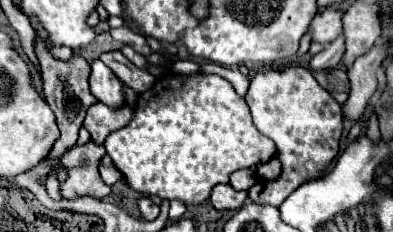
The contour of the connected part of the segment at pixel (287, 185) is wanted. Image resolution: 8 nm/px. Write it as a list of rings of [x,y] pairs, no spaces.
[[[304,66],[258,72],[246,92],[246,104],[252,110],[254,126],[276,142],[278,158],[282,162],[280,180],[266,182],[263,186],[259,186],[257,181],[248,190],[248,198],[256,204],[280,206],[288,194],[292,194],[300,184],[318,178],[336,158],[342,136],[342,106],[314,80],[312,72]]]

